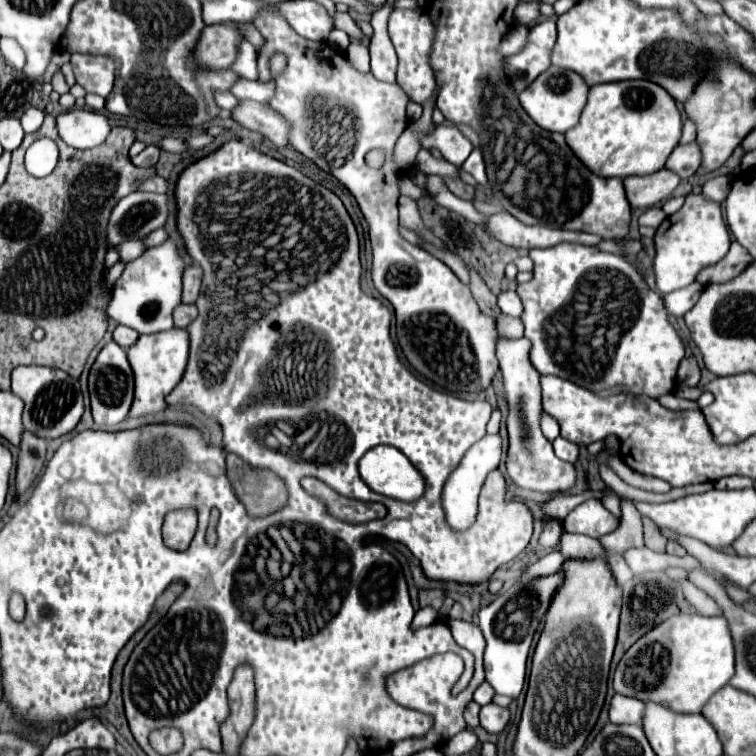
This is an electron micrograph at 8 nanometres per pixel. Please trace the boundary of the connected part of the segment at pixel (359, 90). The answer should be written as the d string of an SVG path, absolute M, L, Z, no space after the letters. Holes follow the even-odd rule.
M262 8L254 18L254 26L264 38L264 44L258 52L258 82L268 82L270 78L268 56L272 56L272 52L284 52L288 58L286 70L274 78L274 96L266 102L266 106L270 106L274 112L278 112L284 120L290 122L288 144L306 158L310 158L318 168L340 180L352 192L368 222L372 242L372 282L376 290L394 306L396 338L406 360L418 374L422 374L426 380L446 392L486 390L498 370L496 320L480 312L468 286L442 260L404 240L398 230L400 180L406 176L406 172L398 170L394 164L394 144L408 126L406 104L410 98L400 86L380 82L370 72L358 72L352 62L336 48L330 48L328 44L312 44L310 40L298 36L284 20L284 16L280 12L274 12L272 8ZM372 148L386 150L386 164L382 170L372 170L364 164L364 156Z

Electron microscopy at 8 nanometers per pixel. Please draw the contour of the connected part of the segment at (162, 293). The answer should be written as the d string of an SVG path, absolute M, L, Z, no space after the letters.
M172 240L156 248L148 248L142 256L128 262L122 276L112 286L112 296L106 306L106 316L122 326L134 328L138 334L154 334L174 328L172 310L180 304L184 260Z

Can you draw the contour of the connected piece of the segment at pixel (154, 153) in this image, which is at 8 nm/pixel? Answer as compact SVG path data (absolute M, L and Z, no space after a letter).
M150 144L131 161L136 167L140 168L155 166L159 160L159 155L160 149L156 145Z

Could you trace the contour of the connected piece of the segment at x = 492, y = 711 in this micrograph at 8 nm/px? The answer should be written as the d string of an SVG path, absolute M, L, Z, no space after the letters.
M486 704L480 710L480 726L486 732L500 734L506 728L508 720L510 720L510 710L508 708L500 708L496 704Z

